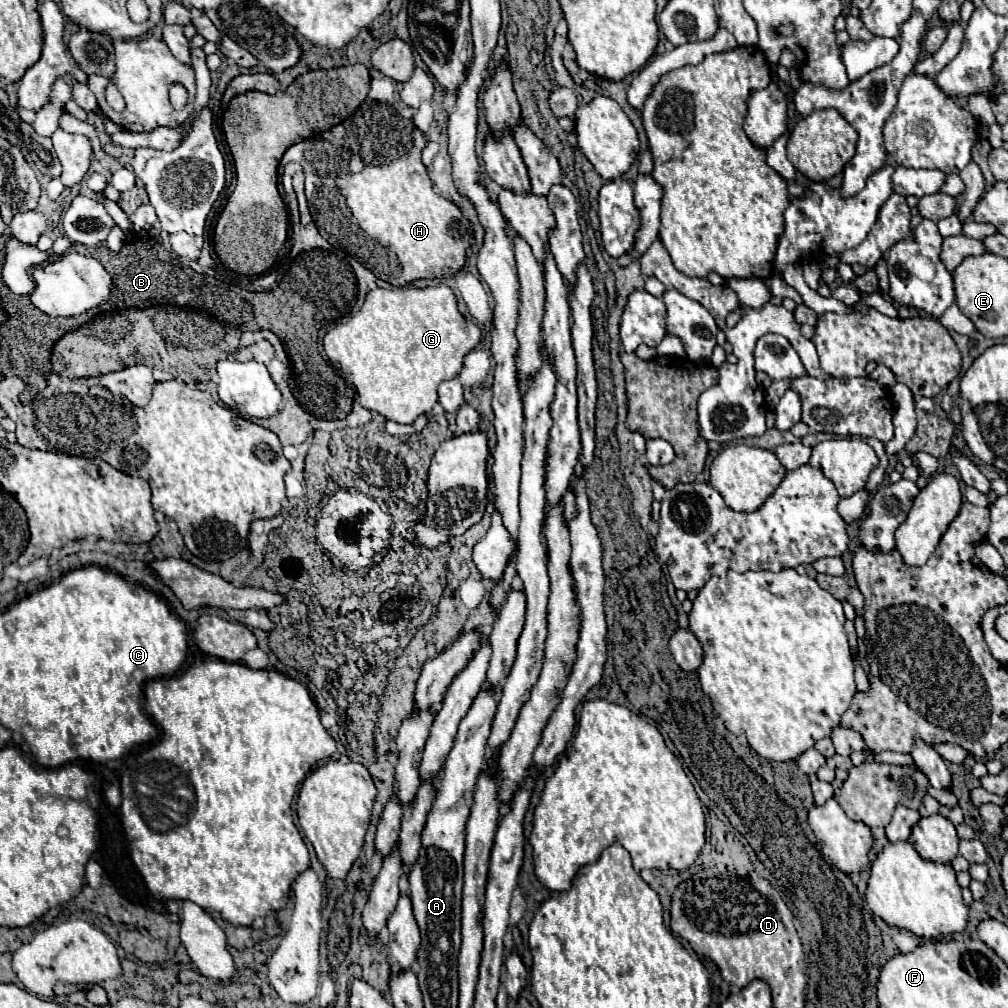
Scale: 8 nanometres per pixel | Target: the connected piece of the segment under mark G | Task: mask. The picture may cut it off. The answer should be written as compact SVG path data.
M427 286L427 288L375 288L367 294L361 310L349 320L337 323L323 338L323 350L345 382L353 384L359 402L367 410L383 414L387 420L399 424L411 424L417 416L431 412L437 404L437 386L443 380L455 378L463 368L463 358L481 340L481 330L475 322L463 318L457 310L455 294L449 286Z

